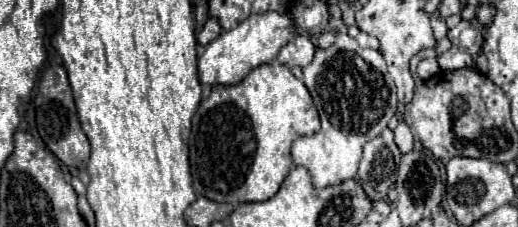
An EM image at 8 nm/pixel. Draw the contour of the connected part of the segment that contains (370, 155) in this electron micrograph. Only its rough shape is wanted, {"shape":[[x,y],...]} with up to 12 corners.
{"shape":[[385,129],[363,147],[357,179],[377,203],[389,197],[401,151]]}

